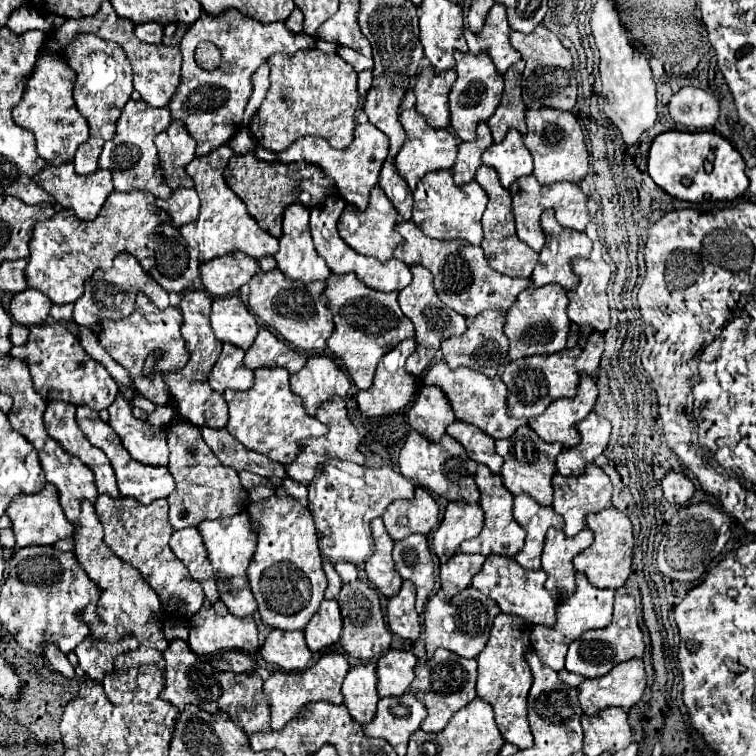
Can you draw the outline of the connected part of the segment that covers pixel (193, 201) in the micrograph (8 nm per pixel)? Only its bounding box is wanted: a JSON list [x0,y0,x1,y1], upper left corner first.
[155,189,199,227]

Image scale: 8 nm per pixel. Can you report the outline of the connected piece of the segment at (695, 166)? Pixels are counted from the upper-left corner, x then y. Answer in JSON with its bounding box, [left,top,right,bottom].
[649,131,749,203]

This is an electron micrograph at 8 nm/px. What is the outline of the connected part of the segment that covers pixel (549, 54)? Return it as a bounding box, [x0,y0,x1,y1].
[511,25,577,111]

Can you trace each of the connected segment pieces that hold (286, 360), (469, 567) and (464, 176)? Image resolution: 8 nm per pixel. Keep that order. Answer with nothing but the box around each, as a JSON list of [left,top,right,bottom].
[[245,329,307,373],[439,553,485,599],[453,121,493,185]]

